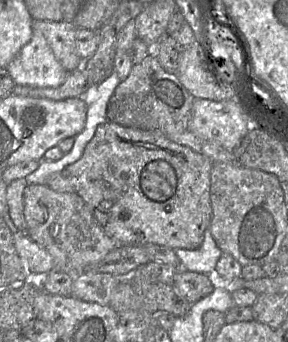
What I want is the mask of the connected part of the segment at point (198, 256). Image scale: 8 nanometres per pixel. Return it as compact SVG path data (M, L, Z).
M210 228L206 229L203 243L199 248L195 250L175 249L181 269L214 276L216 264L222 253Z

